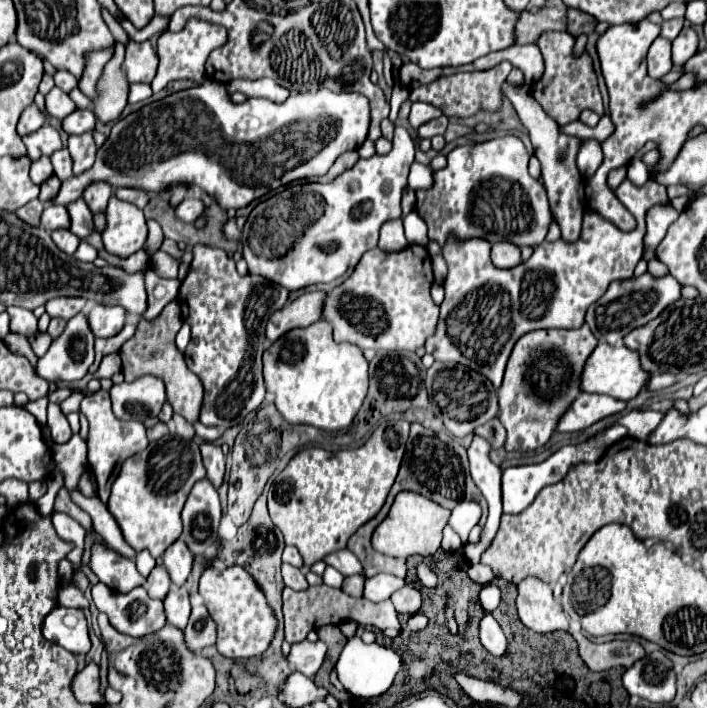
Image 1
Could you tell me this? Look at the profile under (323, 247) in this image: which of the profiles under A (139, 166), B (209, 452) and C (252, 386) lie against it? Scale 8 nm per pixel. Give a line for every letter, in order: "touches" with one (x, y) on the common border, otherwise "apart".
A: touches (291, 183)
B: apart
C: touches (270, 282)

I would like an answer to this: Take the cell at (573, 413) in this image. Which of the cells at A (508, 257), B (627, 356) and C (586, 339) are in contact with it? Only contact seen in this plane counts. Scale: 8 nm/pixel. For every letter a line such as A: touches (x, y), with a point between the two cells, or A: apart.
A: apart
B: touches (604, 394)
C: touches (565, 410)

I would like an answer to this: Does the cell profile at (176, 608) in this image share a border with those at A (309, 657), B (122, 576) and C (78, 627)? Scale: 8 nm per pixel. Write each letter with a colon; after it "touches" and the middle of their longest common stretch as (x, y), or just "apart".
A: apart
B: apart
C: apart

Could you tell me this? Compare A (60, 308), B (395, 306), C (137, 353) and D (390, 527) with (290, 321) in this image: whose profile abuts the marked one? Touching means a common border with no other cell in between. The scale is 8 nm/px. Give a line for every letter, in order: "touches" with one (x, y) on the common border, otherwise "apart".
A: apart
B: touches (323, 304)
C: apart
D: apart

